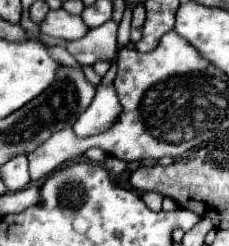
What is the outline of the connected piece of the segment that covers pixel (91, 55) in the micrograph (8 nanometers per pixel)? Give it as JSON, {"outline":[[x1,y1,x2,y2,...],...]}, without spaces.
{"outline":[[108,20,98,28,90,28,82,38,70,40,66,50,78,60,80,66,88,66,98,60,112,62,118,50,116,34,118,34,118,24,114,20]]}

